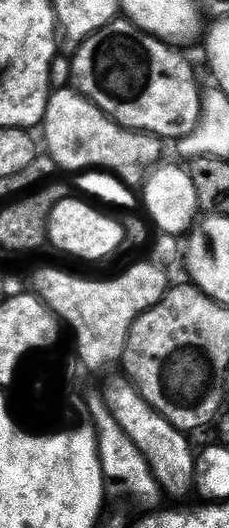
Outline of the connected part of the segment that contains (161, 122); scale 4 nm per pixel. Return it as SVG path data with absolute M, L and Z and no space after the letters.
M118 17L72 52L72 86L120 127L144 131L146 135L155 135L162 141L186 139L199 125L203 91L197 88L197 75L192 65L173 47L176 46L139 30L128 19Z

